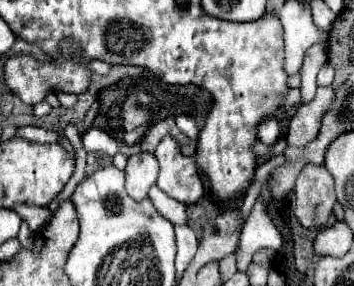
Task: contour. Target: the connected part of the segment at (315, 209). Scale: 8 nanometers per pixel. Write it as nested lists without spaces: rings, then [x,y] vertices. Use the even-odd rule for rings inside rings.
[[[307,163],[295,183],[295,215],[303,227],[325,227],[335,205],[335,187],[323,165]]]

